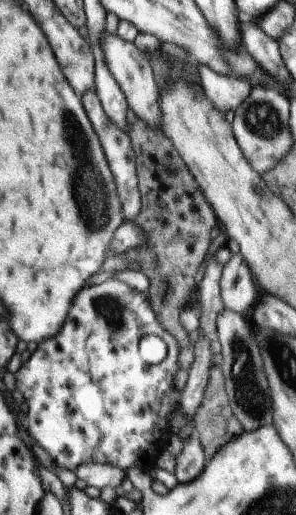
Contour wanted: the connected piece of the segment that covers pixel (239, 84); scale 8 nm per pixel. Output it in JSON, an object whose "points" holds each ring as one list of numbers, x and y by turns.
{"points":[[204,63,198,64,197,72,199,73,204,96,221,113,225,114,228,110,235,111,252,92,253,86,249,78,224,76,214,72]]}

